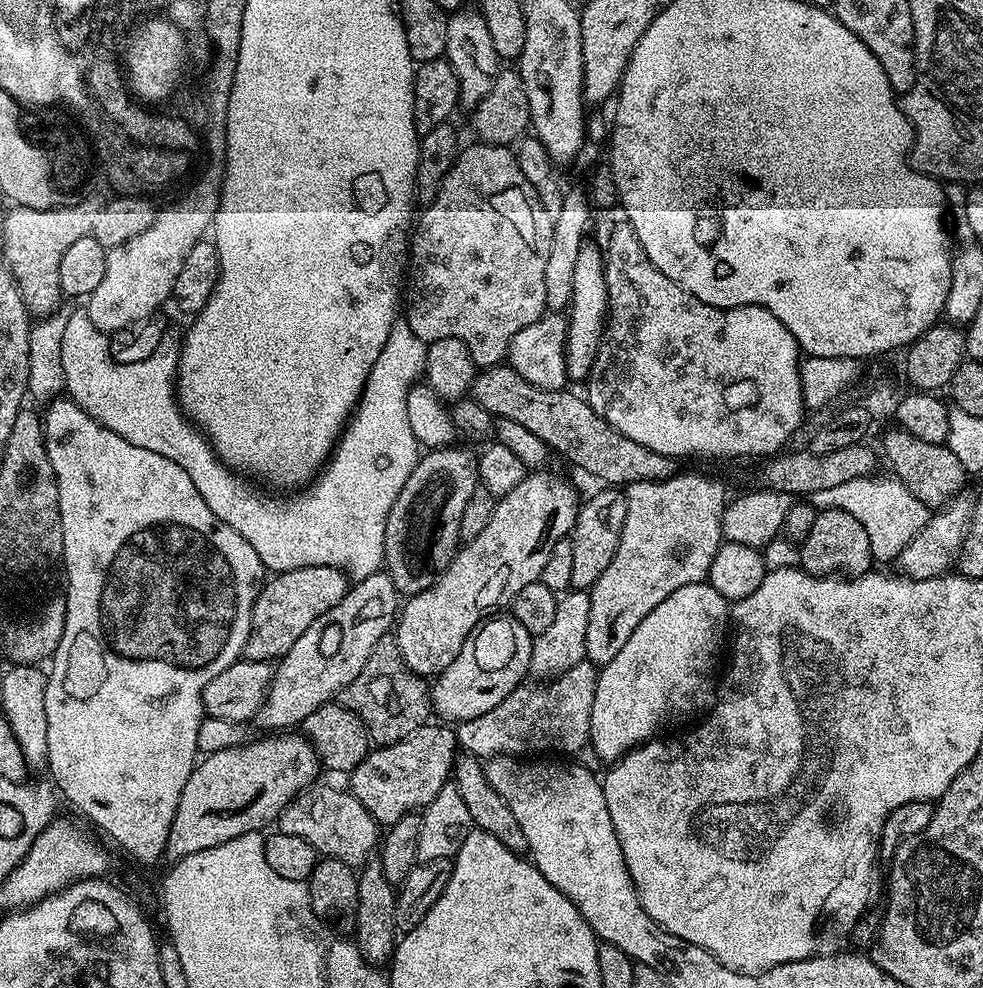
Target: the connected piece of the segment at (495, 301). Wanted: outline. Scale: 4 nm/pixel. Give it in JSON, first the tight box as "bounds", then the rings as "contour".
{"bounds":[402,143,553,370],"contour":[[[475,143],[469,148],[467,145],[457,155],[454,166],[450,166],[450,170],[442,178],[432,200],[423,209],[424,213],[421,216],[419,213],[418,223],[410,236],[410,251],[406,265],[406,291],[402,296],[402,312],[410,330],[414,330],[414,334],[418,334],[418,338],[422,338],[427,345],[442,338],[458,338],[458,342],[466,342],[477,369],[483,370],[503,365],[512,339],[518,334],[518,330],[538,322],[541,316],[545,315],[548,308],[546,302],[546,262],[550,258],[553,217],[548,216],[542,202],[538,202],[538,194],[534,190],[534,186],[530,186],[530,182],[526,182],[526,174],[522,174],[516,161],[516,153],[511,147],[502,144]]]}

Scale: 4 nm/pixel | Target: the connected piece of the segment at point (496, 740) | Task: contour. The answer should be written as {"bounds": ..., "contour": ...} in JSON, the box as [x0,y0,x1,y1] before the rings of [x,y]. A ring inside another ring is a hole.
{"bounds":[455,658,597,758],"contour":[[[585,658],[561,676],[547,682],[525,682],[502,698],[494,710],[455,725],[456,743],[477,758],[514,756],[528,758],[532,752],[580,752],[590,744],[590,714],[594,710],[597,665]]]}

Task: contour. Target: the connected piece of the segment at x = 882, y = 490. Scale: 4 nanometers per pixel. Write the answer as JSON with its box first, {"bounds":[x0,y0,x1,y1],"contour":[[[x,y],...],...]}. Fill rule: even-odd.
{"bounds":[810,474,930,561],"contour":[[[873,474],[854,478],[854,482],[842,482],[839,486],[834,486],[830,490],[818,490],[810,497],[810,503],[817,510],[821,508],[837,508],[846,510],[846,514],[851,514],[862,522],[862,530],[866,530],[866,538],[870,538],[870,550],[873,561],[880,560],[895,561],[909,542],[926,526],[930,510],[914,494],[910,494],[908,487],[901,480],[893,478],[891,475]]]}

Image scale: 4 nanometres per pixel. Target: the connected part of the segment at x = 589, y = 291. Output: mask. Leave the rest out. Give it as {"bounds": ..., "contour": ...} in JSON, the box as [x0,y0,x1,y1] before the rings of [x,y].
{"bounds":[564,242,608,381],"contour":[[[584,242],[578,250],[578,259],[574,269],[574,294],[572,306],[566,312],[568,318],[568,337],[564,353],[568,367],[569,381],[587,381],[592,364],[600,349],[600,341],[604,335],[604,326],[608,319],[608,291],[606,290],[606,274],[604,273],[604,254],[601,245],[595,242]]]}

